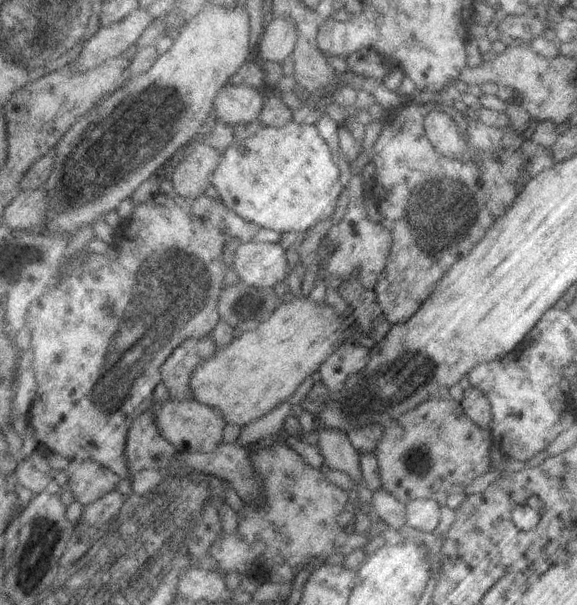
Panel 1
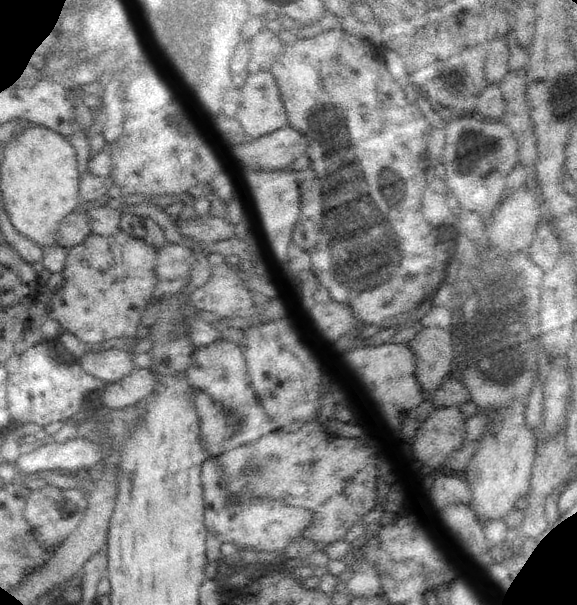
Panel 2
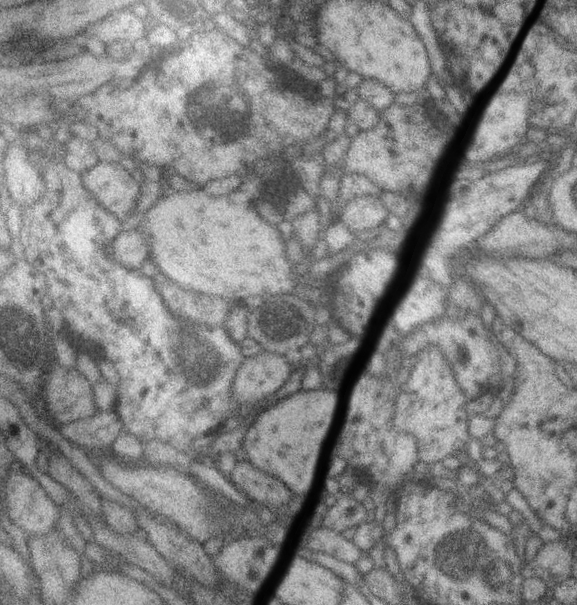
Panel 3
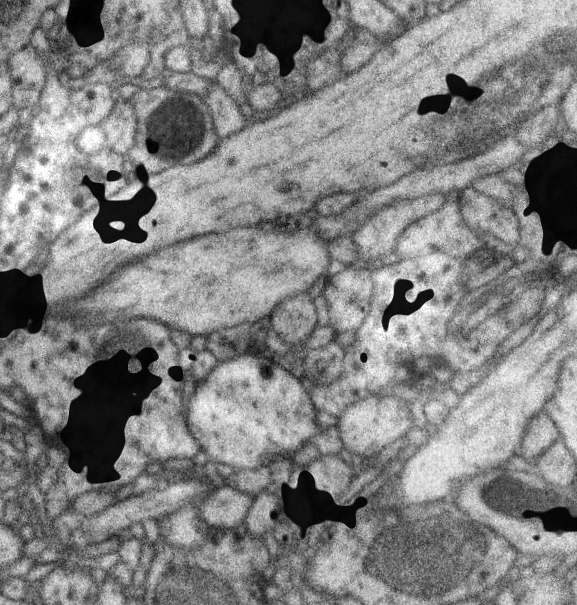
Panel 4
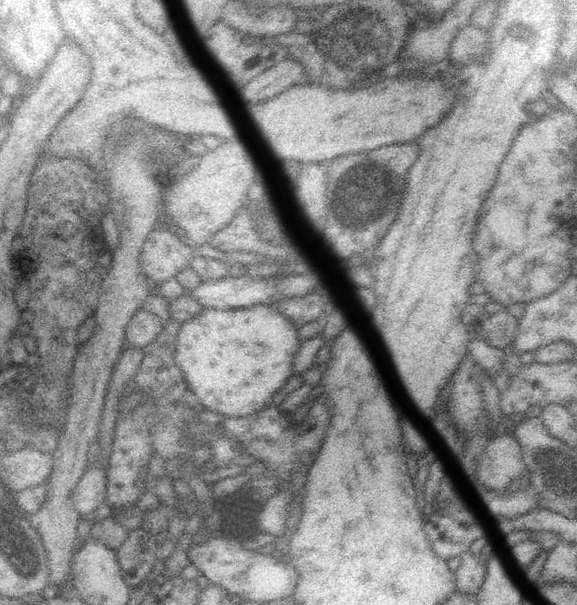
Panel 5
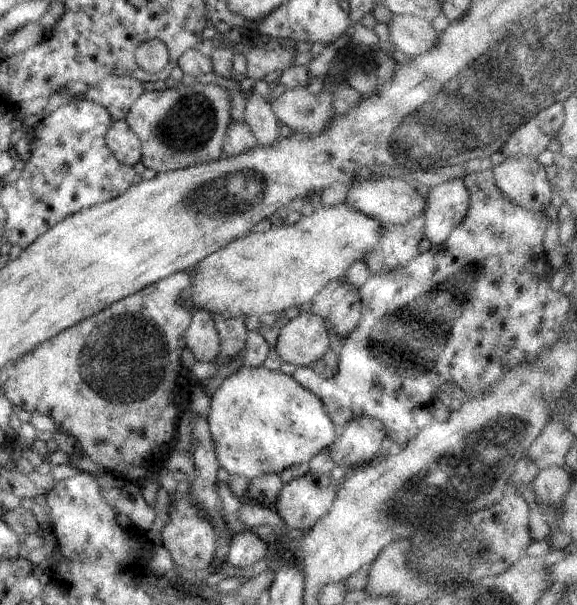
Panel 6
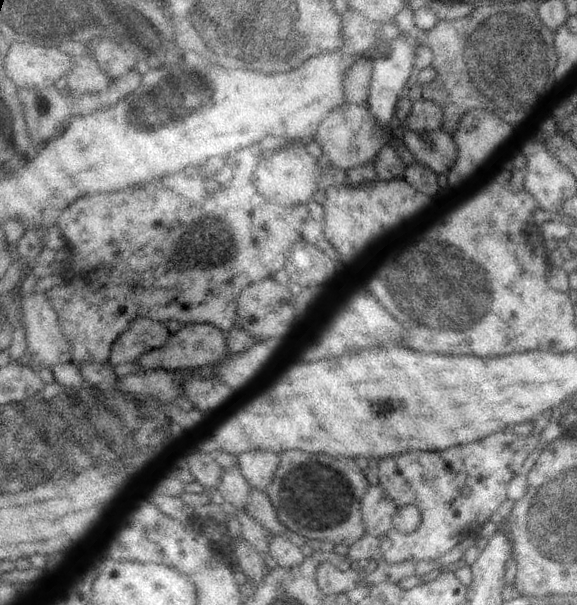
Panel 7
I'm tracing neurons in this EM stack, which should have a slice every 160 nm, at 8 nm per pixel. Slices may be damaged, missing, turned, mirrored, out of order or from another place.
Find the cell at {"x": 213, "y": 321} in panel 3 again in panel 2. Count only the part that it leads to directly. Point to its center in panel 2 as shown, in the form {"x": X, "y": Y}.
{"x": 306, "y": 234}

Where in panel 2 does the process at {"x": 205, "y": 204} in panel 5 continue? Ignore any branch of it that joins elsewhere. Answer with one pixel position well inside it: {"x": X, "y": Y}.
{"x": 435, "y": 356}

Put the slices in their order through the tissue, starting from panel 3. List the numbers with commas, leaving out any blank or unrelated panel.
3, 2, 1, 6, 7, 4, 5

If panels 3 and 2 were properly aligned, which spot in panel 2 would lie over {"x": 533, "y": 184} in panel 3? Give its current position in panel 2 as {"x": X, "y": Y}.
{"x": 63, "y": 465}

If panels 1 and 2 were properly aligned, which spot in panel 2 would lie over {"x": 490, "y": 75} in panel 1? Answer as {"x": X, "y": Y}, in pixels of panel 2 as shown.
{"x": 323, "y": 595}

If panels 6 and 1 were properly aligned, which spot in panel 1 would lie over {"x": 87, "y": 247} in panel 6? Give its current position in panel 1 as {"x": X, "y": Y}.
{"x": 497, "y": 313}

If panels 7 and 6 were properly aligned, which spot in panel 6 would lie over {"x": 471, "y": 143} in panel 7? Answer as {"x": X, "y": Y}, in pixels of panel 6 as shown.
{"x": 205, "y": 531}

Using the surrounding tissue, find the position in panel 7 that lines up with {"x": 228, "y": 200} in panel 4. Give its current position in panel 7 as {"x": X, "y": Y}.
{"x": 283, "y": 394}

